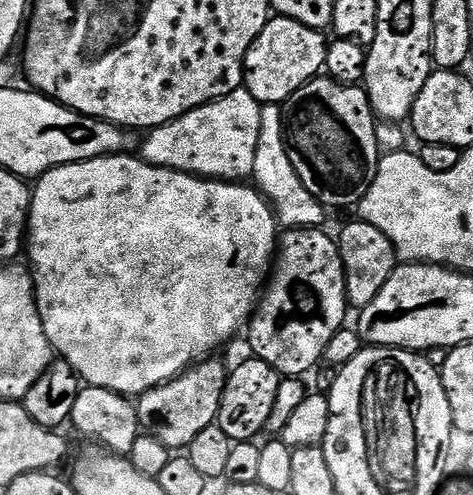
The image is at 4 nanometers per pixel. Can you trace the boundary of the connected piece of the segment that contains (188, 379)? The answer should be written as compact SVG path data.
M208 357L188 367L175 379L149 389L137 399L140 428L146 434L157 437L157 441L168 449L190 447L197 433L209 429L218 420L228 374L228 364L223 364L219 357Z

